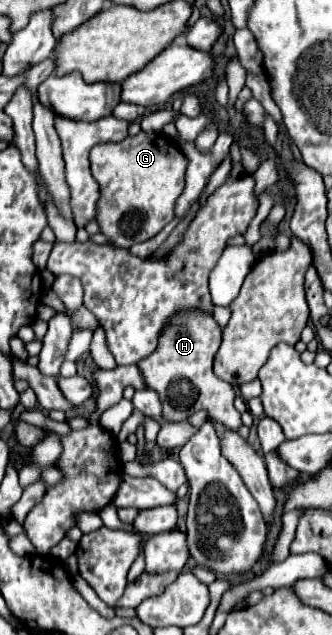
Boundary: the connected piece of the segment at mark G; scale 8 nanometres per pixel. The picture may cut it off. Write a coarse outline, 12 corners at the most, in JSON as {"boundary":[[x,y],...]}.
{"boundary":[[157,132],[99,144],[97,222],[113,246],[159,234],[185,154]]}

